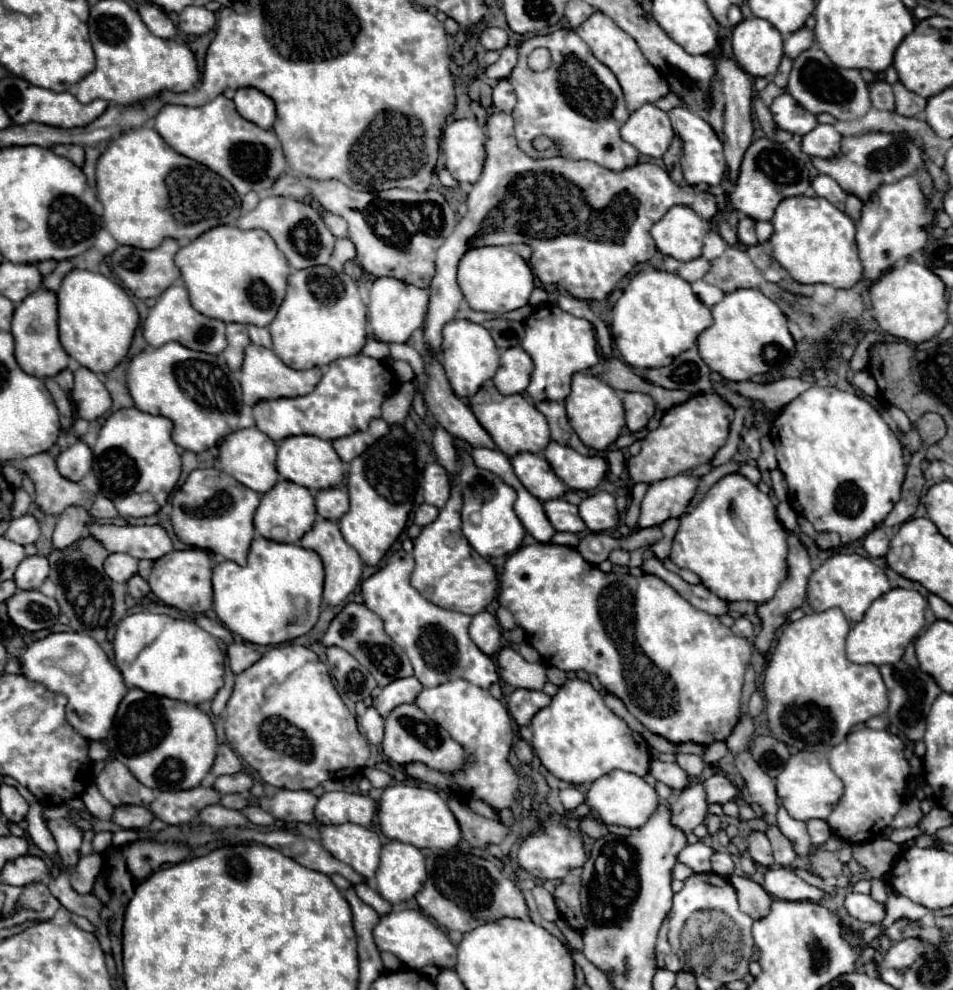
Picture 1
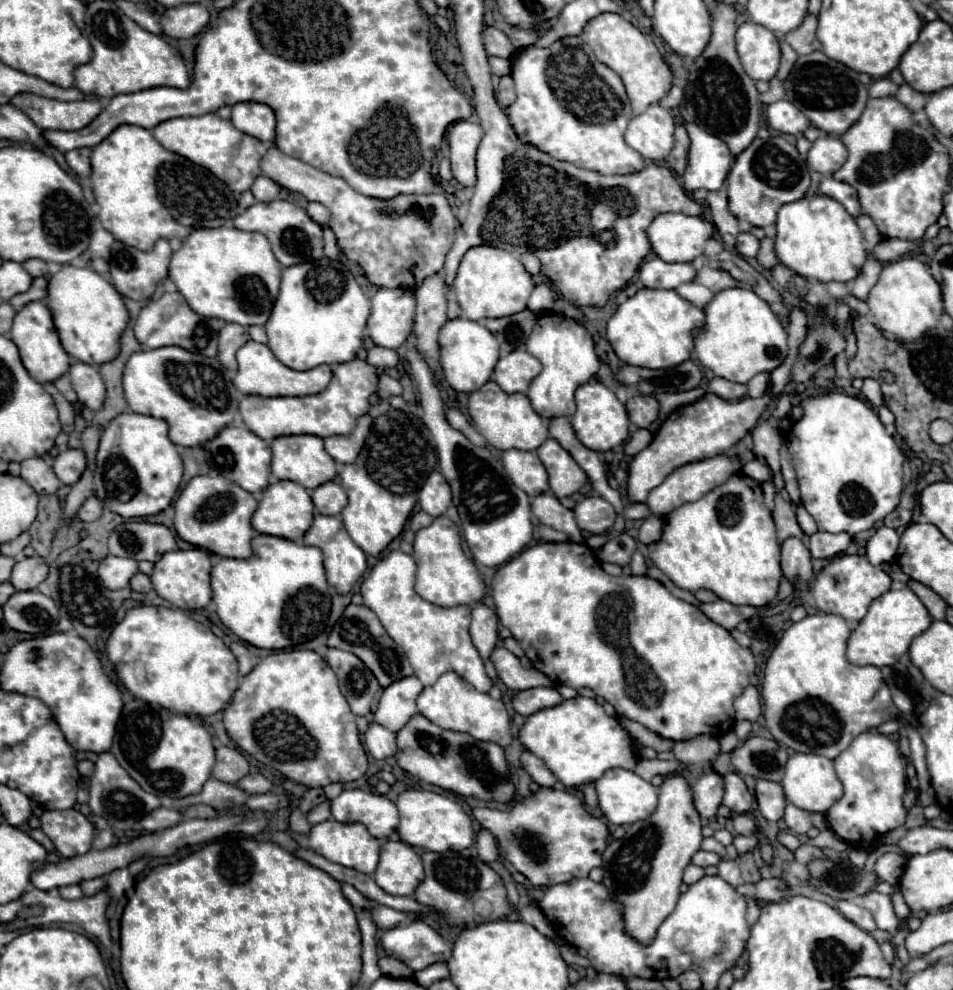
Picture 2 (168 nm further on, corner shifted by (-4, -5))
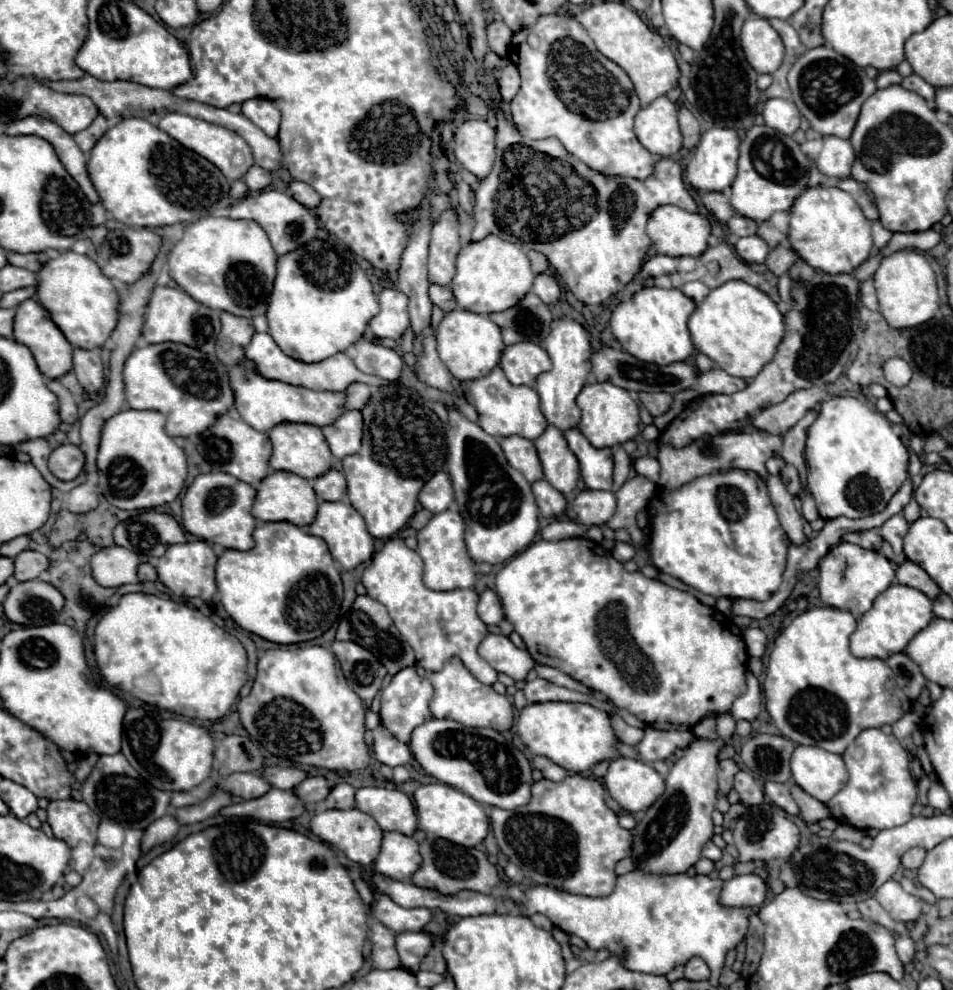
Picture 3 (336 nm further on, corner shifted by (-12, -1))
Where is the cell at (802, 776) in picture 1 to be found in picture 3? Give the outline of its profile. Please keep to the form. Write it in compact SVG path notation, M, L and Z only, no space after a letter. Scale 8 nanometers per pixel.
M797 746L791 756L791 774L795 784L819 802L829 802L847 784L843 758L819 746Z

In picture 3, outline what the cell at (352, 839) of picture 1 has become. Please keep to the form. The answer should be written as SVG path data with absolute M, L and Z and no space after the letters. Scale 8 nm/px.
M349 808L349 810L321 810L311 818L311 832L321 838L323 842L335 846L337 850L345 852L345 856L357 864L363 866L371 866L379 854L379 846L381 846L381 838L383 838L383 830L379 830L377 822L357 810L357 808Z

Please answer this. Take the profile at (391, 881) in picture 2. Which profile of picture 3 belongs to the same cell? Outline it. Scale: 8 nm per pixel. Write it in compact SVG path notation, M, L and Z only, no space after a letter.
M399 832L383 834L381 852L375 860L375 870L379 870L379 874L393 880L409 880L419 868L419 862L419 844L415 838Z

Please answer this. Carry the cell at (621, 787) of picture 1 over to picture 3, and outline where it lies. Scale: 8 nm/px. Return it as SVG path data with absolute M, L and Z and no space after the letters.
M625 756L611 760L603 780L609 794L631 814L647 810L665 790L663 778L651 764Z

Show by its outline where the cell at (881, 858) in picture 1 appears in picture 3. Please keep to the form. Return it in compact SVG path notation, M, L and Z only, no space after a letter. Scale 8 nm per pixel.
M911 848L911 850L907 850L907 852L903 854L903 858L901 858L903 868L907 868L907 870L917 870L917 868L923 864L925 854L927 854L925 848Z

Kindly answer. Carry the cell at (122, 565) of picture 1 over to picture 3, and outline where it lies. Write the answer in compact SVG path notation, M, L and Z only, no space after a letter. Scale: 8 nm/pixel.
M121 546L101 548L91 556L91 572L97 584L119 588L123 584L139 584L137 578L139 556Z

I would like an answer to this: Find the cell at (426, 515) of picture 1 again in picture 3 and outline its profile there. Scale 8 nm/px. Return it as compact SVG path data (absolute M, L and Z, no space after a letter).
M419 510L419 512L415 512L413 514L413 518L411 518L411 528L415 528L415 530L421 530L427 522L429 522L429 518L431 518L433 514L429 512L429 510Z

